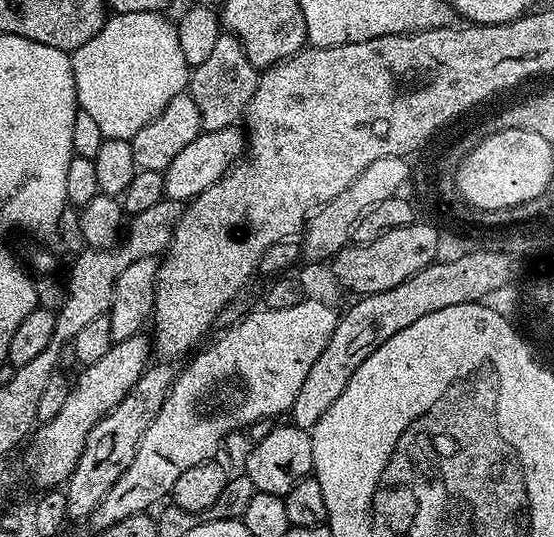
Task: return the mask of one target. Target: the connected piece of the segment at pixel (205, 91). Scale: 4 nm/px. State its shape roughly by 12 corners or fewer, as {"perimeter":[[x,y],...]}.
{"perimeter":[[221,32],[187,92],[207,132],[245,116],[261,70]]}

